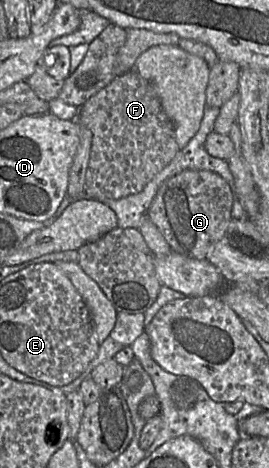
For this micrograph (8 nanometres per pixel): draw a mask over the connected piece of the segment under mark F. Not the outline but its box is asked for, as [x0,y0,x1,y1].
[76,69,180,201]

